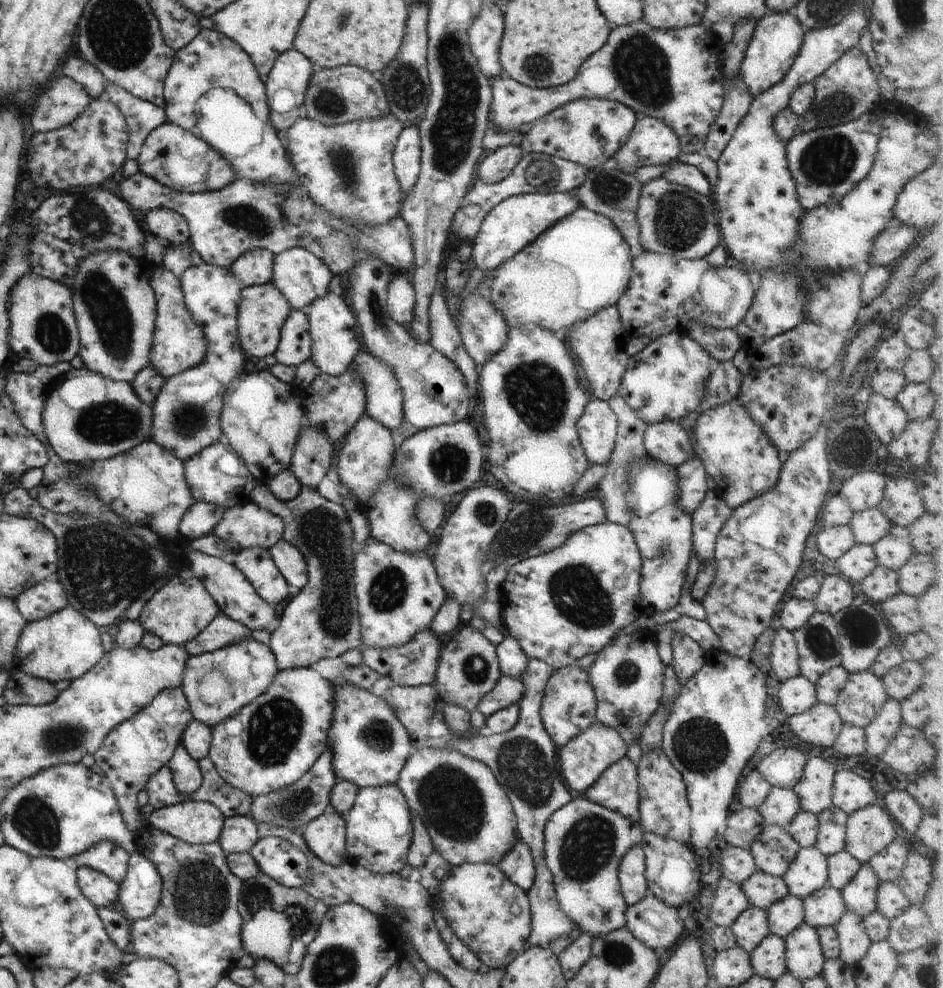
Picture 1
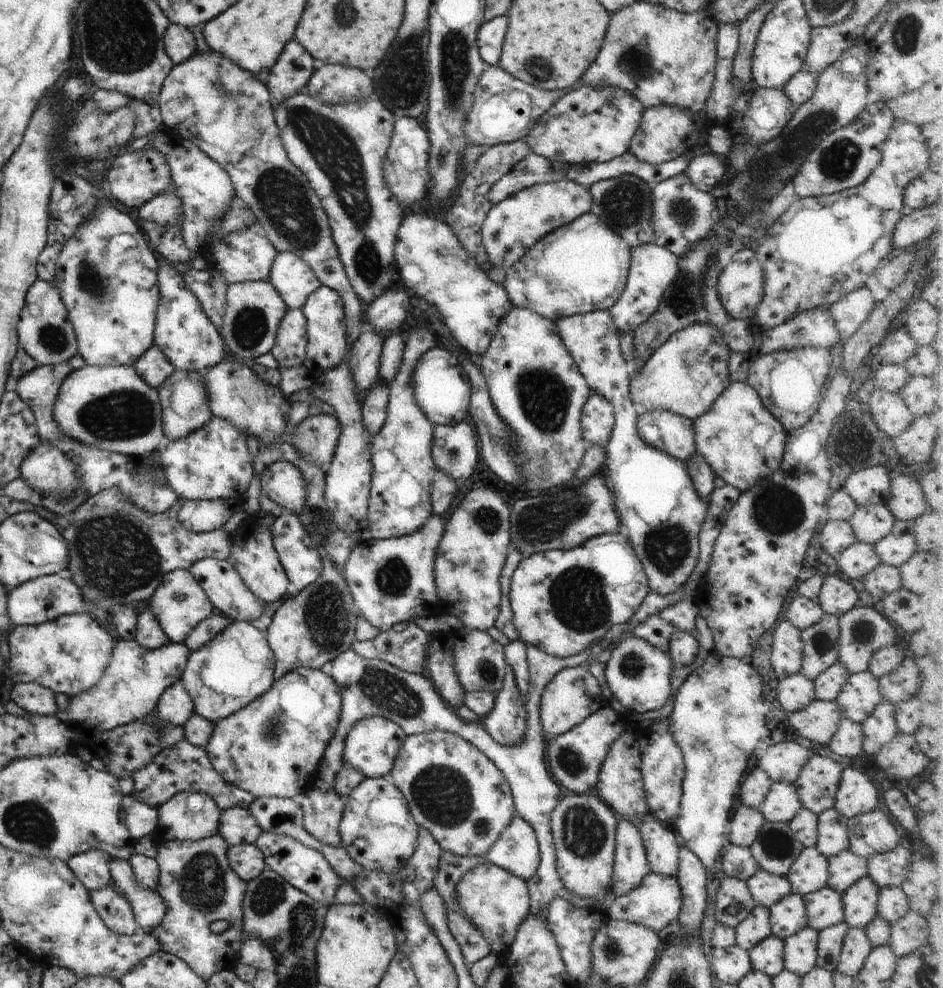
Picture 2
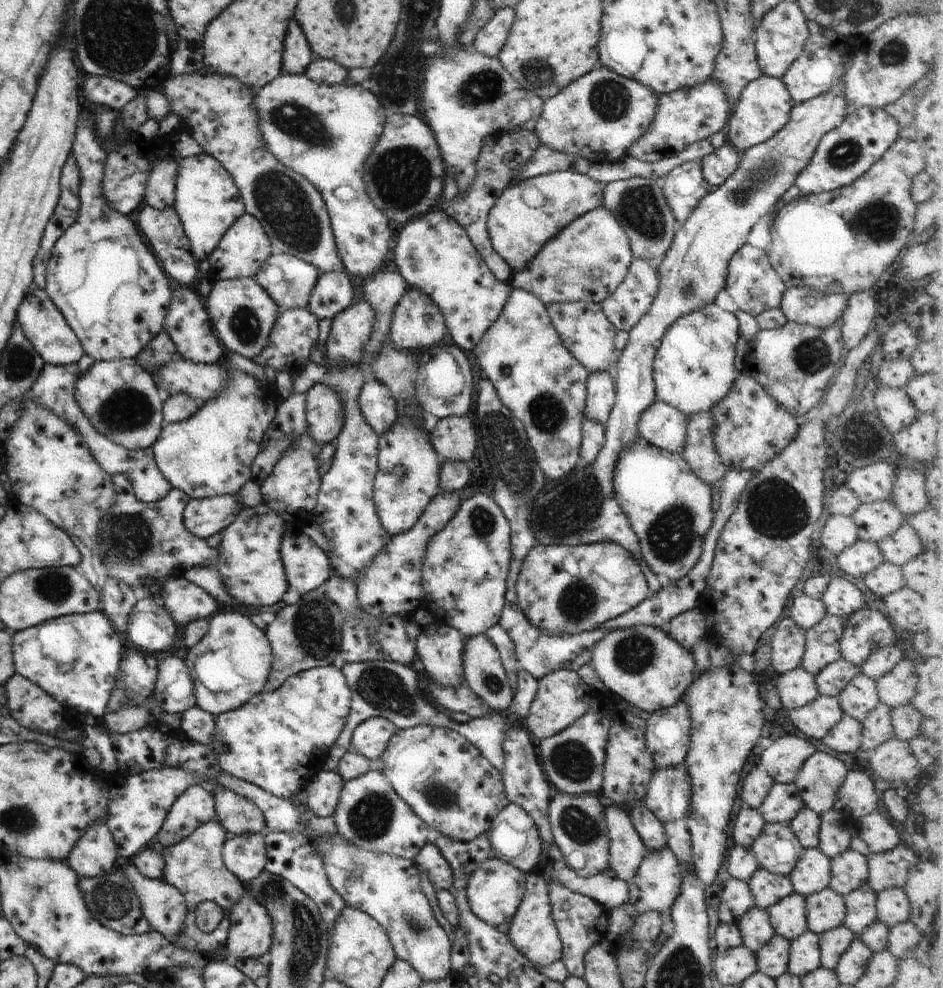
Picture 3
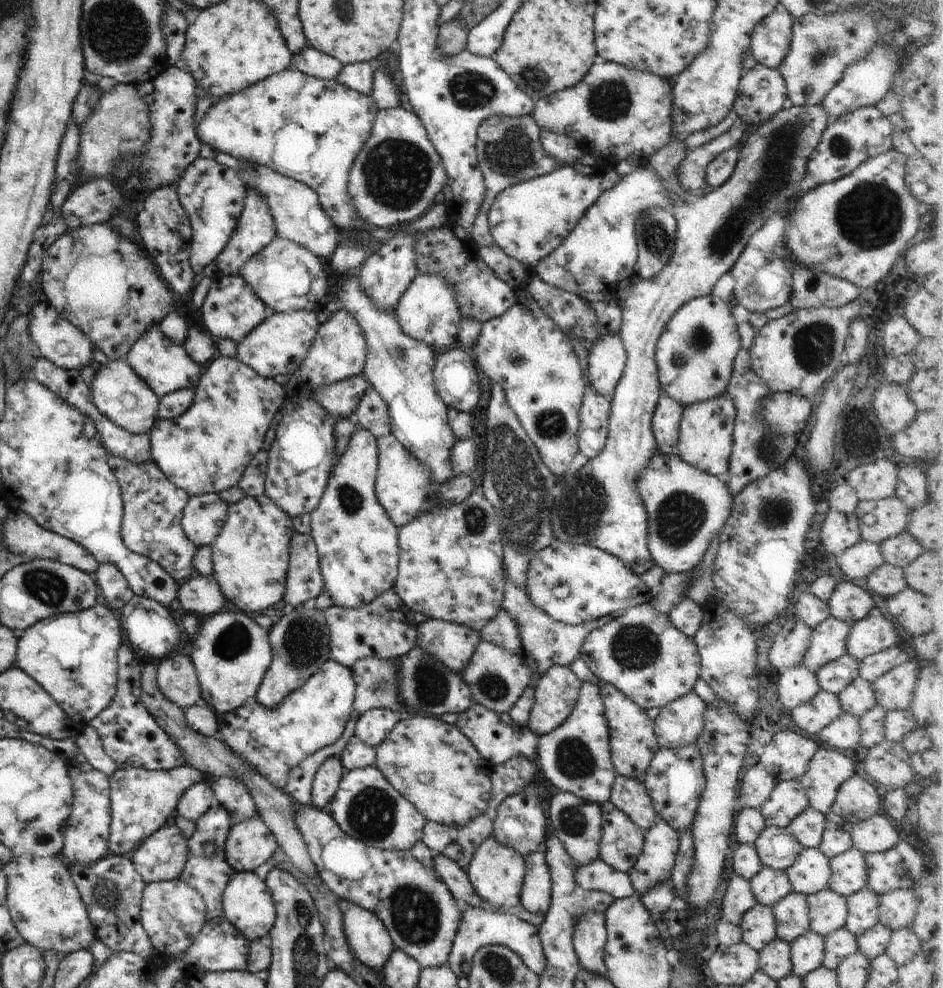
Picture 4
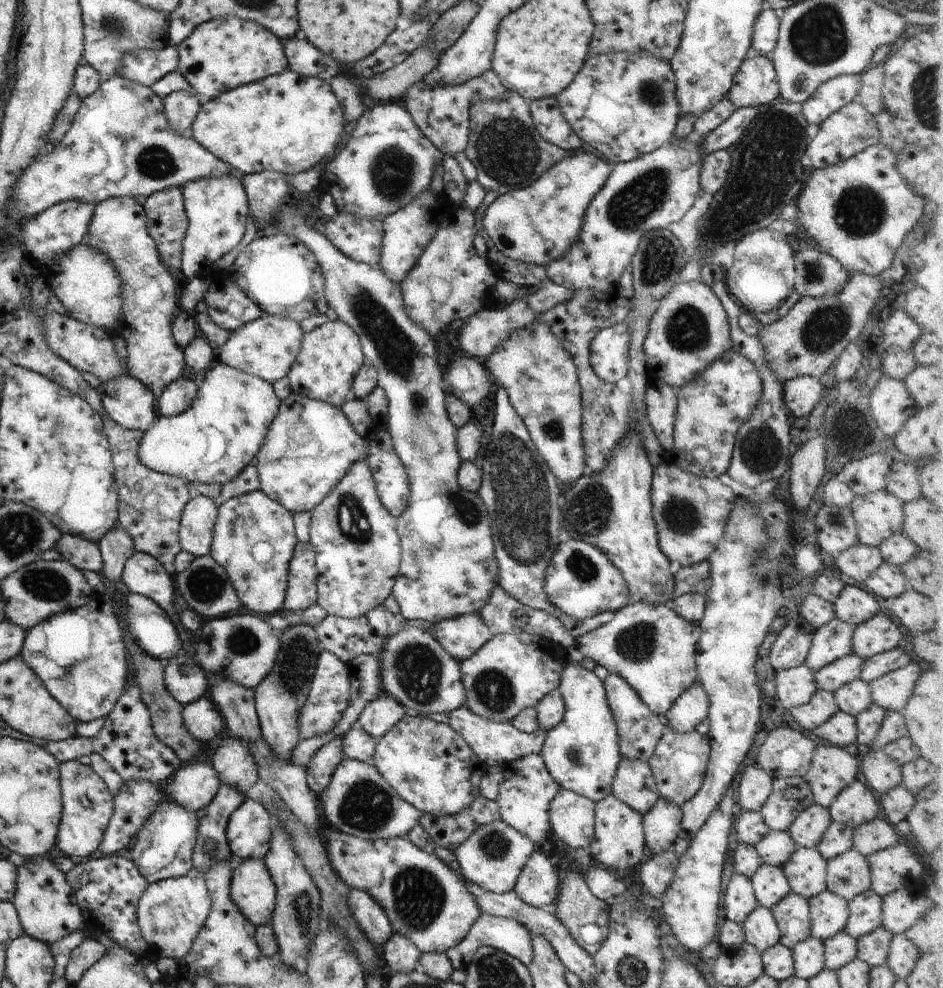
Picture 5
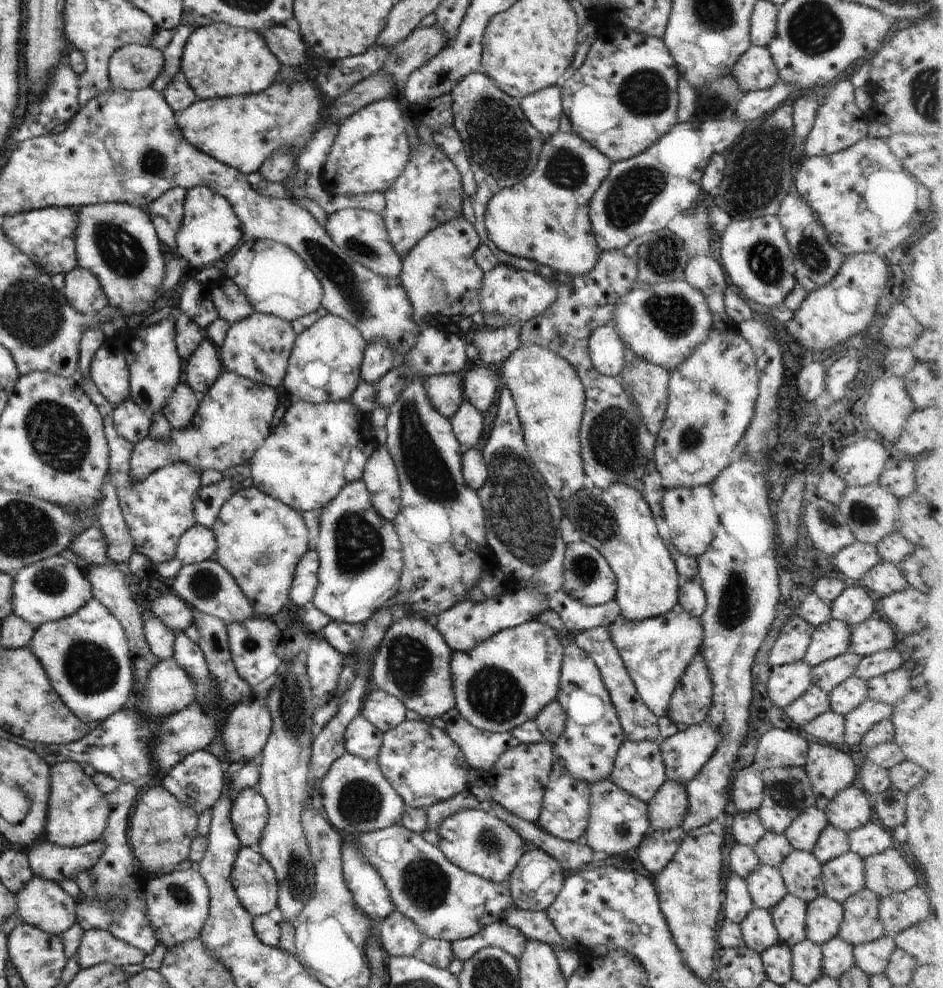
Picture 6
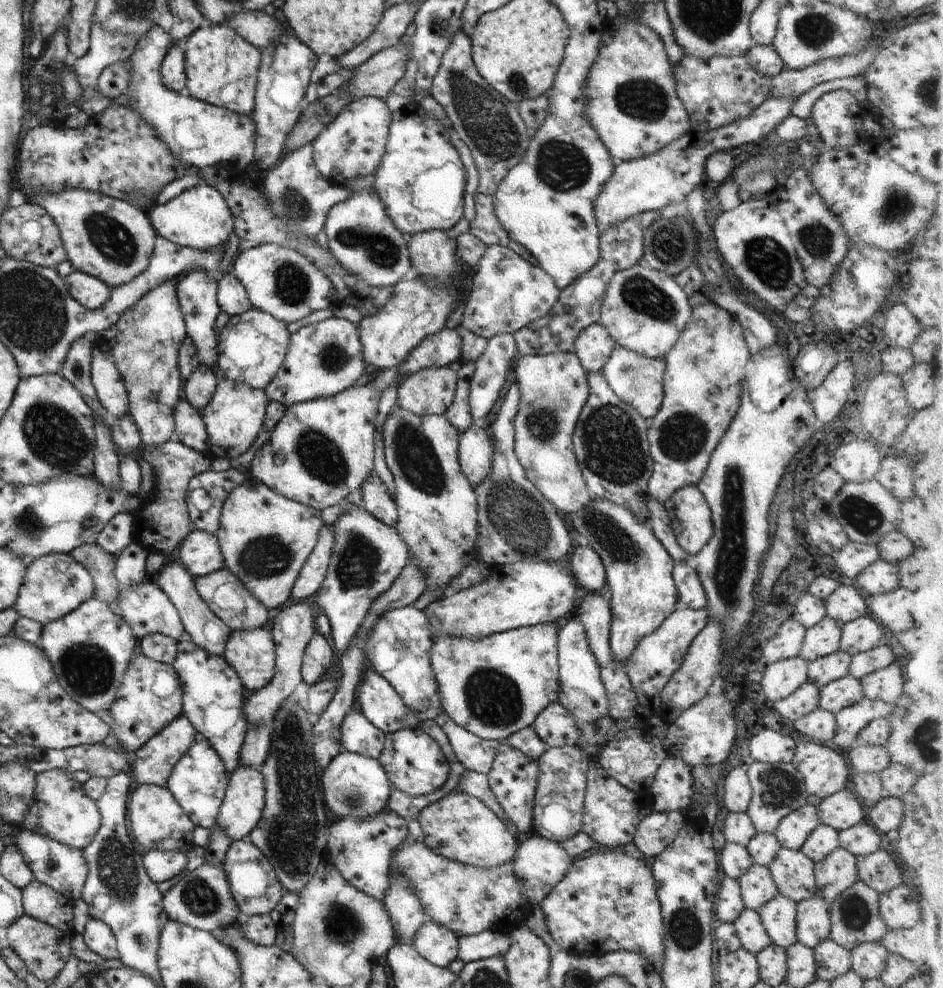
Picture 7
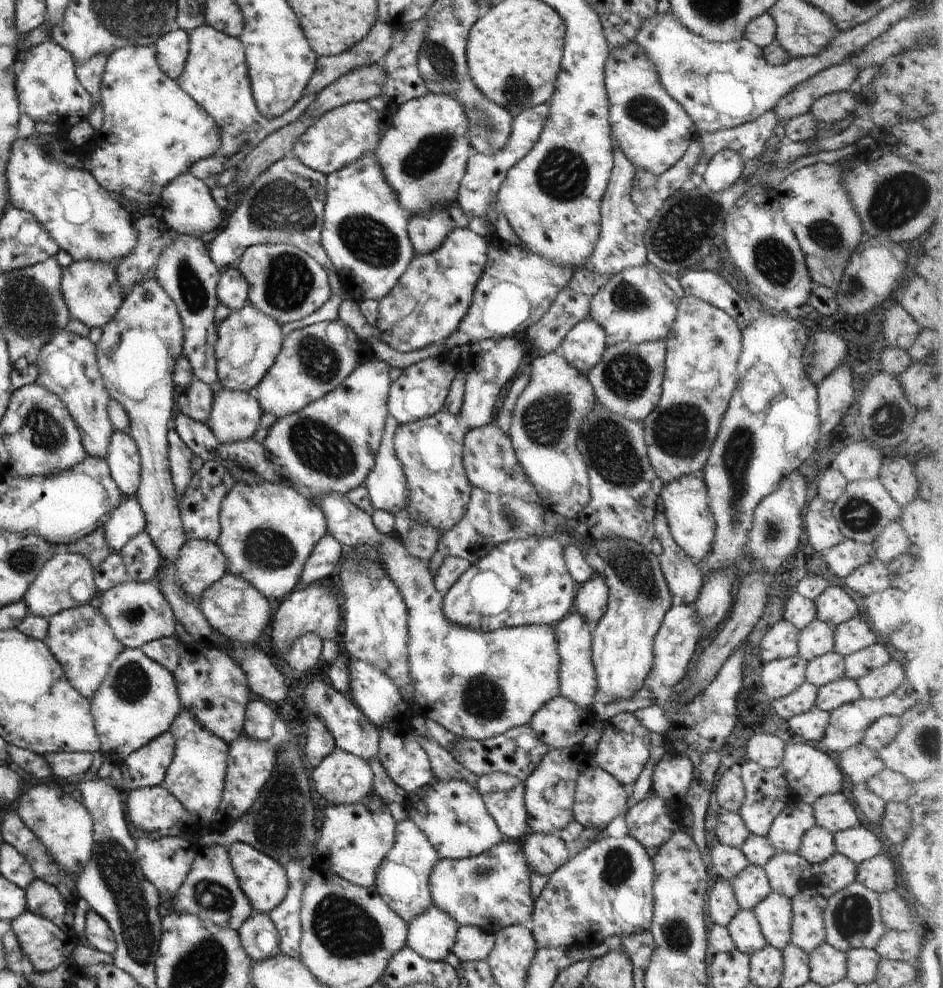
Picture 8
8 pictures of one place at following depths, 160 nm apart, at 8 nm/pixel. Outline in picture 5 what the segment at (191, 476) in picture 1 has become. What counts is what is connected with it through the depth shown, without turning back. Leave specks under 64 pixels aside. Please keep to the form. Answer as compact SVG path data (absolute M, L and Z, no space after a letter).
M216 361L199 380L198 392L190 408L171 417L157 416L152 426L144 432L138 448L141 463L153 471L180 477L189 484L206 485L218 482L222 486L231 481L244 468L255 462L268 429L279 411L280 400L272 385L267 380Z

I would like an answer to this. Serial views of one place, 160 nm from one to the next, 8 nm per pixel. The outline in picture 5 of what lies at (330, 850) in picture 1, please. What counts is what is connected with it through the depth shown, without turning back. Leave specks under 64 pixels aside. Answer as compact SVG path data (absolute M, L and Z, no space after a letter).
M332 739L328 744L319 748L309 760L306 773L306 782L316 796L320 796L329 785L336 767L344 760L340 739Z

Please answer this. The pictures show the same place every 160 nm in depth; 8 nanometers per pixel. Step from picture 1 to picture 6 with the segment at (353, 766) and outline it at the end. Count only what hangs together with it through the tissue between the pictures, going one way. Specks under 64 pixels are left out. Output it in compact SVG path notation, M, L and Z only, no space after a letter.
M374 688L362 702L360 715L384 734L405 722L406 712L404 704L396 696L384 692L382 688Z

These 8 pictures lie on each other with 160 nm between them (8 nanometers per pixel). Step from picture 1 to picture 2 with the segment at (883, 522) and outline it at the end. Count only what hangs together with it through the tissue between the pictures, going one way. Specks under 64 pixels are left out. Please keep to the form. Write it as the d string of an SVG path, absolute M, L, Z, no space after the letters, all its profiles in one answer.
M885 504L858 506L849 520L857 540L871 545L892 532L896 522Z

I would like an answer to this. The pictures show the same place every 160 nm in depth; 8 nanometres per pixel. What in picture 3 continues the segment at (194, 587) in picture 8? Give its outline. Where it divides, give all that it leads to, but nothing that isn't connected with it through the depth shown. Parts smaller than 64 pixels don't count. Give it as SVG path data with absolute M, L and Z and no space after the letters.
M232 495L190 499L183 513L183 524L188 532L207 540L228 528L239 513L240 504Z

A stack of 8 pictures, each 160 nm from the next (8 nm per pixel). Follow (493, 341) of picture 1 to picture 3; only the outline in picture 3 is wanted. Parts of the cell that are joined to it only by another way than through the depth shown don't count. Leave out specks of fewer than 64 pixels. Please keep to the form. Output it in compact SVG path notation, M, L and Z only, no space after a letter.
M439 206L407 223L398 234L396 248L394 248L394 263L396 263L398 272L402 274L402 278L406 280L409 288L428 294L434 304L440 308L440 312L446 320L447 334L450 334L456 347L462 351L474 350L478 346L478 342L482 340L484 332L502 314L512 293L512 288L494 277L490 268L472 245L466 230L460 224L455 223L450 216L447 216Z

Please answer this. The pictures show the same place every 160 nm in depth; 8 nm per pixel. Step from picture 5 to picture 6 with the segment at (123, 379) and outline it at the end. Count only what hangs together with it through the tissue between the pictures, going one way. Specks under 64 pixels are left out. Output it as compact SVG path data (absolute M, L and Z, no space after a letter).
M131 399L114 407L113 424L116 433L129 443L136 444L149 437L151 417Z

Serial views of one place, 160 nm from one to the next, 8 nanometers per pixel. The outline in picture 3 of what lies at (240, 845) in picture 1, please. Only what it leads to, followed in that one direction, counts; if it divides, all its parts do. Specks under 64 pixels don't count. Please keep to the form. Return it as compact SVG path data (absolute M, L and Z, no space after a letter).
M223 787L214 789L213 796L217 820L229 836L261 834L266 828L264 814L254 802Z

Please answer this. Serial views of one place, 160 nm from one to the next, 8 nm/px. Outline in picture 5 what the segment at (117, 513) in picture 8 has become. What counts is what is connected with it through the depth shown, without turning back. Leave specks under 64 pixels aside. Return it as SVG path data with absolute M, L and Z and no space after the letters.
M63 534L53 546L65 561L82 570L102 570L101 552L97 544L76 535Z

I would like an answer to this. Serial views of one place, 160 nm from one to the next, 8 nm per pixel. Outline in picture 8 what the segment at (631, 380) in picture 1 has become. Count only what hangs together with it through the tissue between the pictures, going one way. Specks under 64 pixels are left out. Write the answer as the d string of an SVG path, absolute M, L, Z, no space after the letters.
M648 264L616 274L590 300L590 318L601 326L606 335L614 336L618 341L641 344L667 339L678 314L678 298L662 282L659 274Z

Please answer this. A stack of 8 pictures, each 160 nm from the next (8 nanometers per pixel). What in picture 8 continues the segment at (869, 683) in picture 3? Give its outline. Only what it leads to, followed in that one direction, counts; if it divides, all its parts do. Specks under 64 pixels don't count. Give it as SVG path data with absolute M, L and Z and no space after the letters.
M843 677L819 688L815 707L830 714L836 708L859 700L861 697L857 682Z

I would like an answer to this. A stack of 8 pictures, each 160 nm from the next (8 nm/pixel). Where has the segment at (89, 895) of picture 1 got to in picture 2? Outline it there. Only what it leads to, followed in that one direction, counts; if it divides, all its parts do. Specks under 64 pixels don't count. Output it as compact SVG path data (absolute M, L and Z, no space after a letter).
M91 850L70 857L65 863L89 891L97 891L112 882L109 869L110 859L112 857L104 851Z

